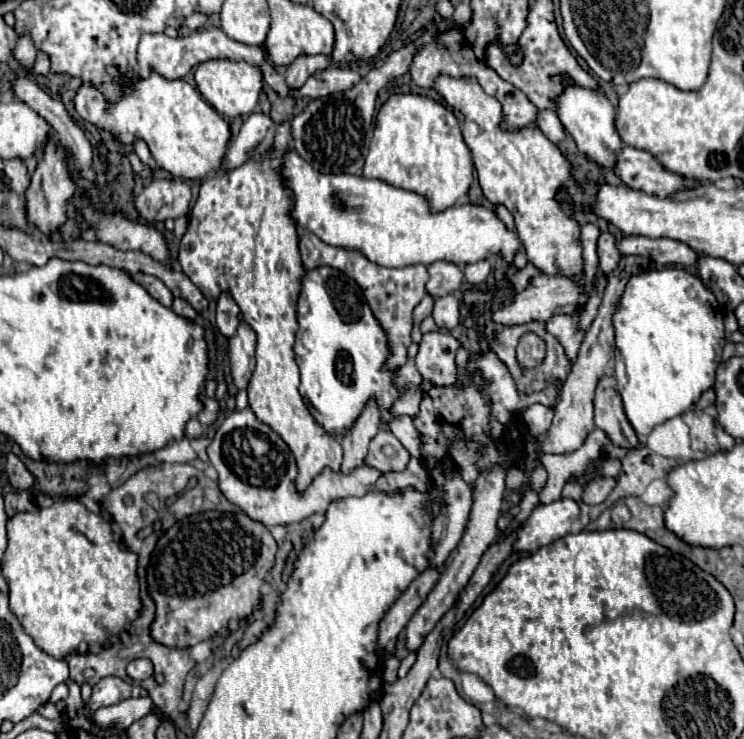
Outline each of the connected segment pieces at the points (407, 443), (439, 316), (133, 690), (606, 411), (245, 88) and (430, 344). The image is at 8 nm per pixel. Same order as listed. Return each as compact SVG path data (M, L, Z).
M401 415L392 421L383 421L385 429L392 433L403 447L407 447L407 451L413 457L419 457L419 435L415 435L415 425L413 418L407 415Z
M445 295L435 299L435 307L433 307L433 319L435 325L441 329L453 329L459 323L459 315L461 307L459 307L459 299L457 295Z
M107 677L107 679L101 679L93 687L93 695L91 695L89 707L91 707L91 711L97 711L99 707L113 705L113 703L117 703L121 699L145 697L145 695L147 695L147 691L143 691L141 687L129 685L123 679L119 679L119 677Z
M603 377L597 383L597 391L595 391L595 425L605 431L605 435L609 437L609 441L615 447L625 447L625 449L635 449L639 445L639 439L635 435L635 429L631 427L625 411L623 411L623 403L621 403L621 395L615 387L615 379L613 377Z
M211 59L197 67L195 83L199 93L211 107L215 107L221 115L237 117L237 115L249 115L255 111L255 105L263 87L263 77L261 77L261 71L249 63L235 63L229 59Z
M439 331L425 333L419 343L419 351L415 355L415 365L417 365L417 371L423 375L423 379L439 387L447 383L455 383L457 347L459 347L459 341L453 335L439 333Z

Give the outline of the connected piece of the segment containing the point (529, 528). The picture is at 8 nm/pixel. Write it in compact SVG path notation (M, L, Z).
M557 499L549 505L537 505L531 517L517 533L515 551L537 551L551 545L555 539L565 537L573 523L579 519L579 505L573 499Z

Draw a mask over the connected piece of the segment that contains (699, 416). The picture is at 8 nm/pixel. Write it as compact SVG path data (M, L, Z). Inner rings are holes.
M687 411L683 415L683 421L689 427L689 437L691 437L691 449L693 451L707 451L707 453L717 453L719 445L715 439L715 419L711 419L705 413L695 413Z

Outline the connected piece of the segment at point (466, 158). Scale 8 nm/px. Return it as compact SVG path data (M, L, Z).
M415 93L391 95L377 113L363 177L383 179L393 187L427 195L435 211L455 205L473 183L473 161L453 111L431 97Z

